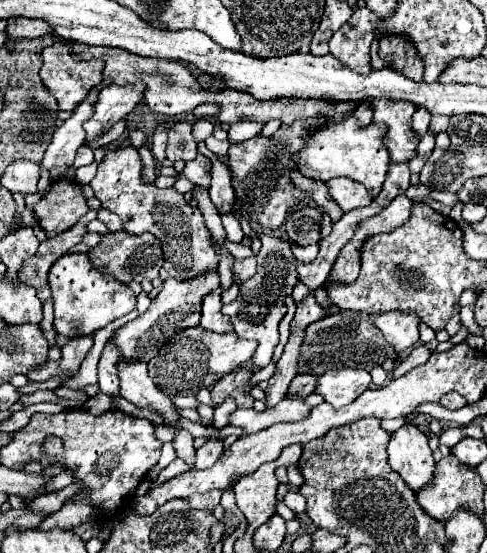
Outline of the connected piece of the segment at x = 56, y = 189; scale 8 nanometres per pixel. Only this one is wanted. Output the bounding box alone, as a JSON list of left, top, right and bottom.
[35,179,89,237]

